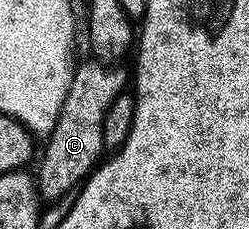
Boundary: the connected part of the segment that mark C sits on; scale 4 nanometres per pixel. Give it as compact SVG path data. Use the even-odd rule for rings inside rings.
M88 60L82 65L80 62L73 70L67 99L63 99L63 107L59 107L59 119L55 119L55 127L47 134L46 141L49 142L45 145L45 154L41 157L41 166L35 170L36 192L45 203L55 202L74 192L97 168L106 152L103 145L104 116L112 101L127 89L120 64Z

